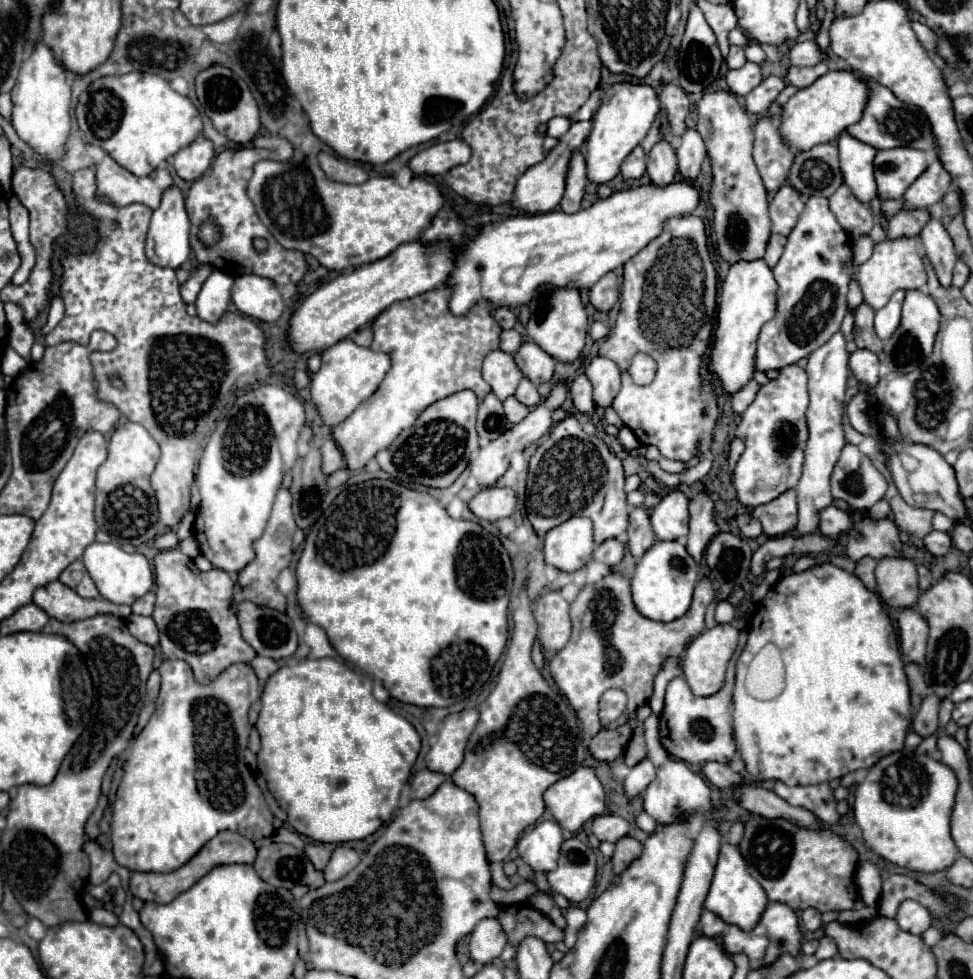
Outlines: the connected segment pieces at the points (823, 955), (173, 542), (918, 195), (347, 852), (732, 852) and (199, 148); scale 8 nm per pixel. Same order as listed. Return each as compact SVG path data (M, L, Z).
M822 937L822 939L820 939L820 947L818 947L818 951L816 951L814 957L816 957L818 961L824 961L824 959L836 957L836 953L838 953L836 943L834 943L832 939L828 939L828 937Z
M169 531L164 535L161 535L158 537L158 544L156 545L156 541L154 542L154 545L159 550L167 550L176 547L179 543L179 540L177 538L176 533L173 531Z
M934 159L924 171L924 175L920 175L920 179L916 179L916 183L912 183L912 187L908 187L908 191L904 193L904 207L926 209L942 201L948 189L950 189L950 175L948 171L944 171L942 163Z
M336 847L332 857L330 857L330 863L326 865L324 869L324 877L326 881L336 881L336 879L342 879L344 875L348 875L348 871L352 871L352 867L356 867L356 863L360 861L358 853L350 847Z
M722 843L720 853L718 853L714 879L710 885L710 893L704 901L704 909L716 913L720 919L724 919L724 923L736 925L742 931L752 931L758 925L766 905L768 905L768 897L766 897L764 889L760 887L760 883L748 873L746 861L740 855L738 847L730 845L730 843Z
M200 135L192 145L174 155L176 175L184 181L196 181L206 173L206 169L212 163L212 157L214 157L212 141Z

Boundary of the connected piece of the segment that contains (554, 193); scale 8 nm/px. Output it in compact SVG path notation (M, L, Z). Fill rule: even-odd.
M590 121L572 123L570 131L568 131L564 137L560 137L560 145L554 147L554 149L546 155L544 161L540 161L538 165L530 167L530 169L520 177L520 181L516 181L514 195L512 195L512 201L510 201L510 205L512 205L514 209L520 209L520 211L532 215L532 213L548 213L548 211L552 211L552 209L558 207L558 203L560 203L560 199L562 199L562 193L564 193L564 175L566 175L566 171L568 171L568 159L570 159L572 151L576 151L576 149L582 147L584 139L586 139L588 133L590 133L590 127L592 127Z

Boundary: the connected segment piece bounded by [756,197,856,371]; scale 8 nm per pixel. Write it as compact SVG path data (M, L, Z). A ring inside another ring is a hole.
M810 197L798 225L788 235L788 243L778 265L774 267L774 279L778 283L776 315L760 331L756 369L782 369L824 345L840 329L842 319L848 313L846 293L854 275L852 239L838 225L828 199Z

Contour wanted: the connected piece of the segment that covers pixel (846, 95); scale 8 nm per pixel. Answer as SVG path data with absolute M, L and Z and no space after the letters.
M830 71L806 89L800 89L788 99L780 113L778 131L792 149L810 151L814 145L834 141L842 131L860 121L868 101L868 87L852 71Z

